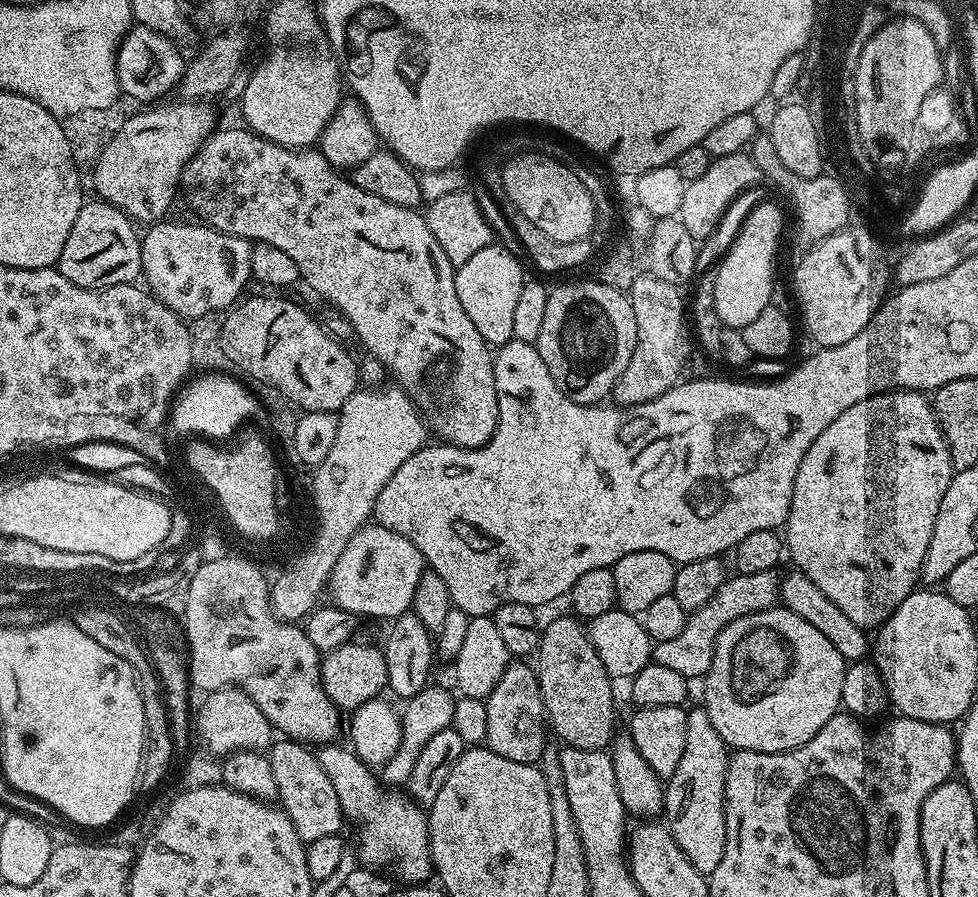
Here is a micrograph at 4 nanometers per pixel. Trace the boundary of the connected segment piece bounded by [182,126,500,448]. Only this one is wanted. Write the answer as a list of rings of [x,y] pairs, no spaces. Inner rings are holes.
[[[247,127],[224,128],[212,133],[203,146],[190,158],[190,162],[184,167],[182,177],[182,196],[188,199],[188,204],[197,212],[199,219],[214,228],[218,232],[225,232],[231,236],[240,236],[249,242],[259,242],[278,246],[285,254],[294,258],[294,266],[298,266],[300,280],[308,283],[318,295],[321,296],[331,307],[336,308],[349,320],[355,332],[355,339],[364,343],[364,348],[380,364],[385,364],[390,371],[396,375],[395,383],[405,389],[412,390],[415,384],[424,380],[424,375],[432,368],[435,360],[443,356],[452,359],[452,373],[448,376],[448,404],[444,404],[436,413],[430,416],[430,428],[436,432],[441,441],[445,444],[453,444],[459,448],[481,448],[494,434],[494,430],[500,421],[500,407],[498,406],[498,390],[494,390],[494,356],[490,351],[490,345],[478,334],[474,322],[470,322],[466,310],[462,310],[462,302],[458,302],[458,290],[456,289],[456,269],[452,267],[450,258],[442,254],[442,246],[438,246],[438,238],[430,234],[430,226],[427,219],[417,209],[398,206],[394,202],[386,202],[386,198],[378,198],[378,194],[366,194],[349,178],[343,171],[332,167],[330,162],[318,150],[297,150],[278,146],[266,138],[257,136],[255,132],[249,132]]]

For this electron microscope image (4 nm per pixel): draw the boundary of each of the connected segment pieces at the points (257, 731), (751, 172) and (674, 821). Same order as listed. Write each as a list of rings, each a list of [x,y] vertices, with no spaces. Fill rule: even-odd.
[[[219,688],[216,692],[209,692],[203,697],[204,705],[200,713],[195,713],[194,728],[200,731],[204,739],[203,747],[207,751],[223,758],[232,755],[233,752],[258,752],[263,753],[272,747],[274,743],[274,729],[272,724],[254,706],[254,702],[241,690],[241,688]]]
[[[747,151],[715,157],[710,170],[706,170],[706,174],[702,174],[702,178],[694,178],[685,183],[678,219],[682,222],[682,226],[686,226],[686,230],[690,232],[697,242],[704,242],[704,239],[719,226],[724,211],[747,188],[754,187],[756,183],[761,183],[761,180],[762,177],[758,166]]]
[[[702,706],[687,709],[686,750],[678,767],[664,786],[663,823],[678,844],[678,850],[705,878],[718,870],[722,854],[726,854],[726,814],[724,813],[724,783],[730,749],[714,730],[710,714]]]

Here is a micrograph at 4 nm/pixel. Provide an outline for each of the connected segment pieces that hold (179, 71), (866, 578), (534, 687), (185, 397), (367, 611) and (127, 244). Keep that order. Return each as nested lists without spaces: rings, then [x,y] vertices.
[[[133,26],[116,51],[116,73],[121,93],[132,100],[148,100],[144,102],[160,102],[167,92],[175,93],[186,67],[186,56],[176,48],[179,47],[167,36],[149,28]]]
[[[897,390],[854,402],[850,410],[842,410],[842,414],[838,414],[838,418],[834,418],[834,422],[830,422],[830,426],[826,426],[826,430],[822,430],[818,438],[814,438],[810,450],[806,450],[806,458],[802,458],[802,466],[798,466],[798,478],[794,478],[794,494],[786,525],[787,555],[792,555],[792,560],[796,563],[793,565],[802,574],[806,574],[806,578],[810,578],[810,582],[814,582],[814,586],[818,586],[818,590],[822,590],[822,594],[826,594],[826,598],[830,598],[830,602],[834,602],[834,606],[838,606],[838,610],[842,610],[850,618],[850,622],[854,622],[854,626],[865,630],[879,629],[894,614],[894,610],[898,610],[901,602],[918,587],[922,562],[926,558],[926,550],[930,550],[930,534],[934,534],[934,518],[938,518],[942,494],[946,494],[946,486],[950,486],[953,475],[948,443],[936,420],[932,401],[925,393]]]
[[[528,662],[509,663],[486,701],[486,747],[510,762],[536,764],[546,747],[543,732],[546,717],[535,667]]]
[[[203,373],[191,379],[173,399],[168,426],[178,438],[200,437],[220,442],[229,439],[246,419],[260,424],[269,421],[269,413],[260,397],[242,380],[226,373]]]
[[[369,522],[359,528],[346,542],[342,558],[338,558],[330,581],[330,596],[336,607],[347,614],[356,616],[388,616],[395,618],[412,607],[414,590],[426,571],[424,555],[410,542],[394,530],[381,524]]]
[[[99,198],[89,199],[78,210],[78,218],[70,230],[70,238],[66,238],[66,246],[62,246],[58,270],[70,282],[83,288],[109,288],[119,284],[135,284],[141,279],[142,250],[141,237],[136,236],[137,225],[128,219],[127,214],[120,212],[112,204]]]

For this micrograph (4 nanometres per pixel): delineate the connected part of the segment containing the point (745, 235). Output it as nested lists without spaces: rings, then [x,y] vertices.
[[[756,204],[740,224],[728,253],[714,269],[714,310],[725,328],[743,330],[773,303],[772,279],[776,276],[776,251],[784,232],[784,216],[776,204]]]

